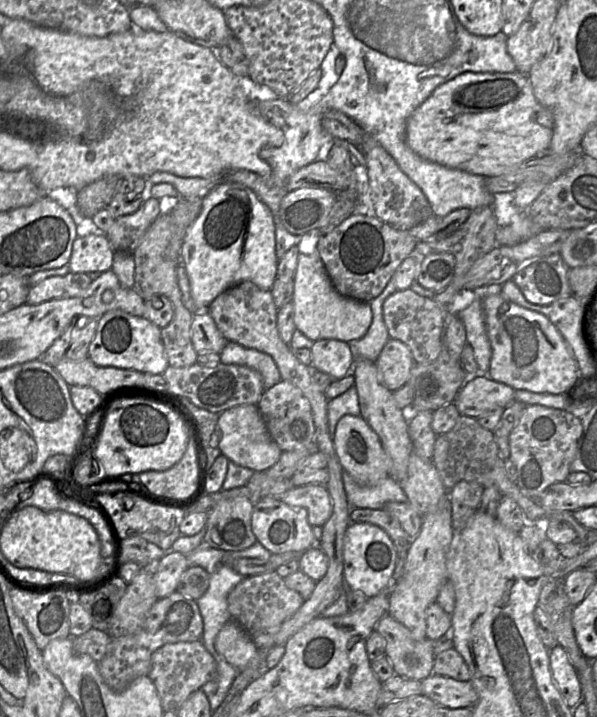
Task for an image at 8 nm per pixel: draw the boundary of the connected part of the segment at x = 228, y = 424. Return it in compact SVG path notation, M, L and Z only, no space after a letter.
M242 404L220 413L218 428L221 454L238 466L264 472L281 457L283 451L272 439L257 405Z

